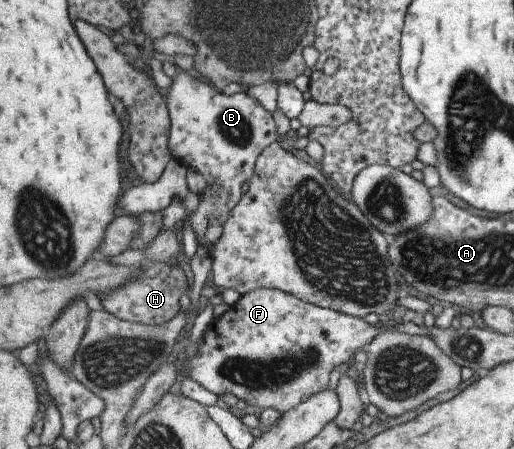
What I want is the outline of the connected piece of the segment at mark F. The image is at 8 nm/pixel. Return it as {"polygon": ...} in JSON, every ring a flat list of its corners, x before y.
{"polygon":[[257,289,255,291,248,292,248,294,241,295,238,299,238,301,231,306,231,308,223,314,223,316,219,317,217,320,214,320,214,322,211,322,207,328,204,331,204,337,201,338,201,342,199,343,199,354,197,355,196,358,194,358,190,362,190,374,189,377,192,379,195,379,197,382,200,382,205,388,208,388,211,392,214,392,215,394,218,394,218,396,221,396,221,394,233,394,237,400,243,400,246,404,257,406,257,408,264,408,264,409,270,409,274,408,275,410,278,410,280,413,284,413,285,411,291,410,293,407,296,407,300,402,303,402,304,400,307,400,312,394,318,393,323,391,324,389,328,388,328,380,329,380,329,373,333,369,340,369,340,368,345,368,347,367,351,361,353,355,358,351,364,348,364,346,370,341,373,340,374,336,377,336,377,334,383,332,383,331,389,331,386,328,381,328,379,330,379,326,377,324,380,321,374,325,369,325,363,321,363,319,357,318,357,317,352,317,349,315,344,315,343,313,338,313,337,311,331,310,331,309,326,309,323,307,318,307,317,305,311,304,311,303,306,303,305,301,299,300,296,296,293,296,291,293,284,293,281,292,279,289]]}

